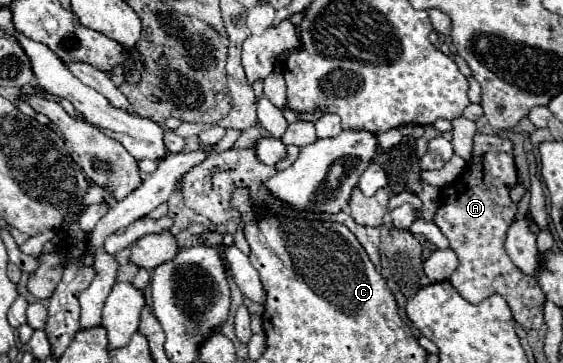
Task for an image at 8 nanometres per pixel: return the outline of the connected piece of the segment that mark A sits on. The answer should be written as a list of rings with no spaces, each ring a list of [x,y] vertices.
[[[476,135],[472,161],[466,165],[460,179],[440,193],[434,223],[448,237],[450,249],[458,255],[460,265],[450,277],[458,293],[470,303],[480,303],[498,293],[510,305],[518,325],[524,329],[540,329],[544,323],[546,297],[536,277],[522,273],[504,251],[504,237],[516,215],[516,203],[510,199],[510,187],[516,183],[514,143],[498,135]]]

